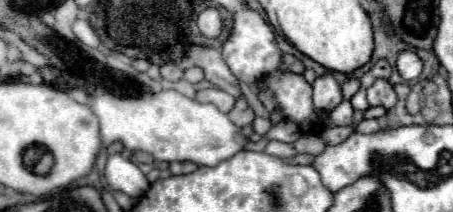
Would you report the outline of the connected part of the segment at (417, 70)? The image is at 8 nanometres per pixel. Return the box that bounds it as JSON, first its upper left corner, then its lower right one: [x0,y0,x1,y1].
[396,50,422,80]

